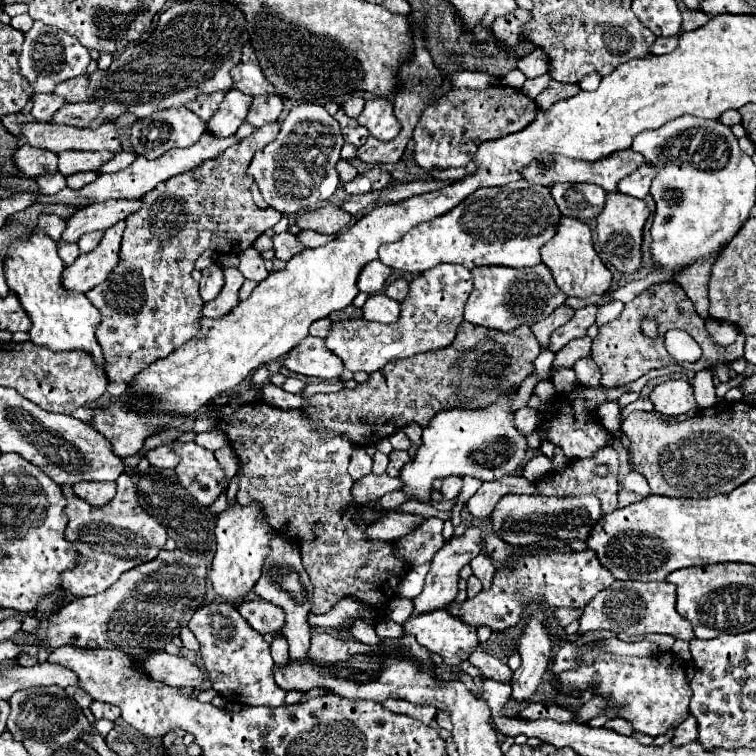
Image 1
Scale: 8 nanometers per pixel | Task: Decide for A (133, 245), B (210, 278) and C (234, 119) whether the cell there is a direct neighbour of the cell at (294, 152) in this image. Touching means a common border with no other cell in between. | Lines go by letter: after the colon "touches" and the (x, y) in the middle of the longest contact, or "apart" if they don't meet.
A: touches (258, 150)
B: apart
C: apart

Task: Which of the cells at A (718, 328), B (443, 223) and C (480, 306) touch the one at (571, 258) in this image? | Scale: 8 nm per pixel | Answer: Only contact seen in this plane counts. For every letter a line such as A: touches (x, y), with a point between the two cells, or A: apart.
A: apart
B: touches (550, 240)
C: touches (554, 279)

